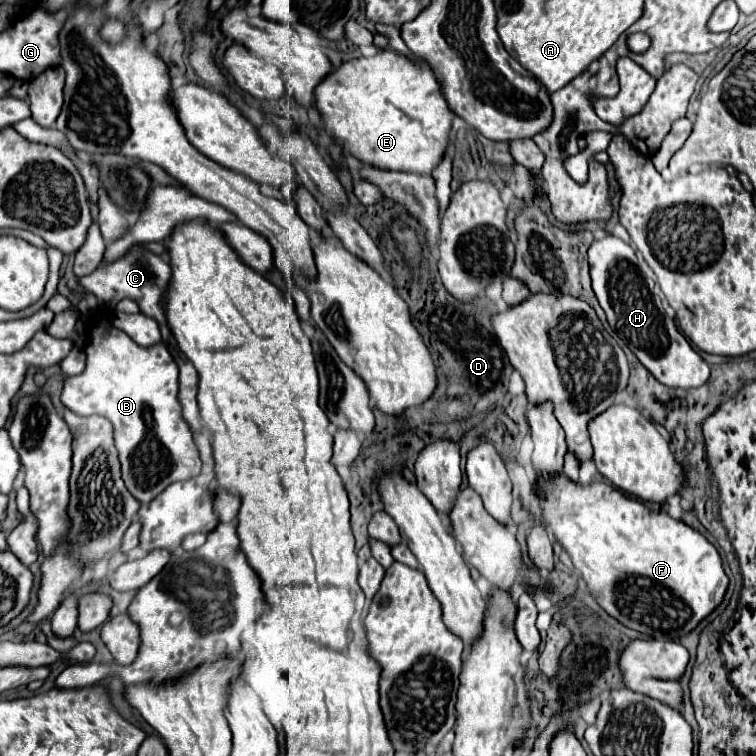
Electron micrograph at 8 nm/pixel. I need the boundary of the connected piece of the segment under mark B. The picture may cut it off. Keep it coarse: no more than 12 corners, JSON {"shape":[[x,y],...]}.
{"shape":[[99,315],[61,399],[111,421],[139,503],[197,477],[179,369]]}

